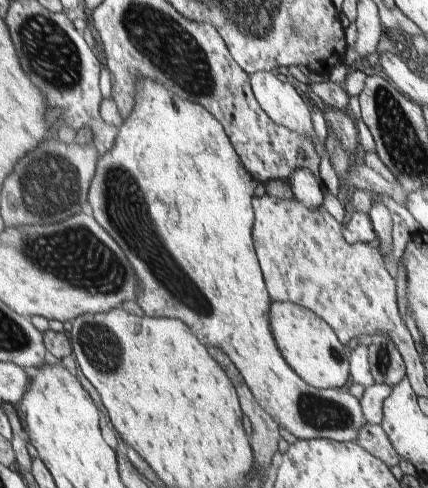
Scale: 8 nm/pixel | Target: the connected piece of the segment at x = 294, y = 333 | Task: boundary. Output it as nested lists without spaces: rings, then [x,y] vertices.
[[[271,301],[270,321],[272,334],[288,366],[304,382],[317,389],[340,389],[348,382],[351,352],[340,342],[332,327],[315,311],[292,301]]]

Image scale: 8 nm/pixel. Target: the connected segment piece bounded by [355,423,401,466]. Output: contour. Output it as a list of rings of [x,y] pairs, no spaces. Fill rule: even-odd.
[[[364,424],[355,442],[382,462],[388,463],[388,466],[394,466],[401,460],[381,425]]]

